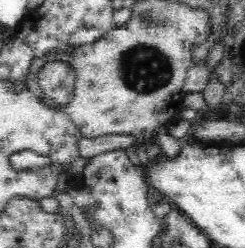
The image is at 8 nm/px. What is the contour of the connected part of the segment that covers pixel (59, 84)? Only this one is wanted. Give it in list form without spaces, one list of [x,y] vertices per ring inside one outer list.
[[[46,62],[36,74],[42,94],[53,103],[66,105],[75,96],[76,74],[67,62]]]

